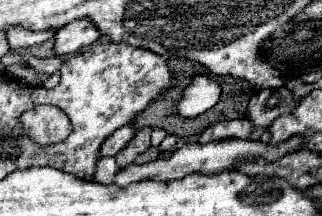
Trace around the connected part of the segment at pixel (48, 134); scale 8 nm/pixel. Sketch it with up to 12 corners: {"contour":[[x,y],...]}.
{"contour":[[37,106],[19,118],[21,134],[39,146],[69,136],[69,116]]}

